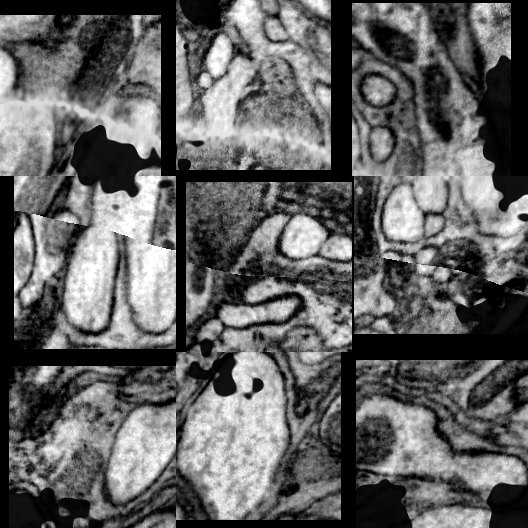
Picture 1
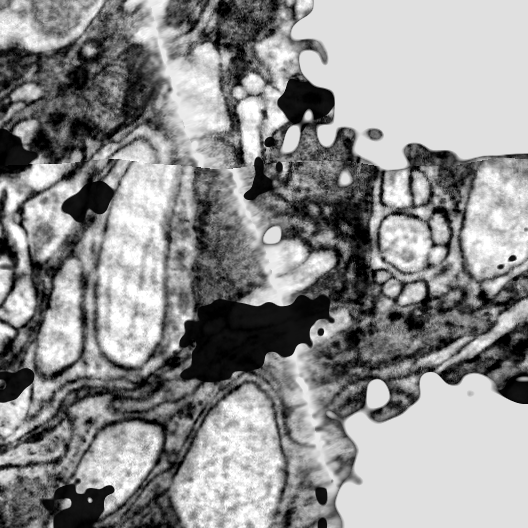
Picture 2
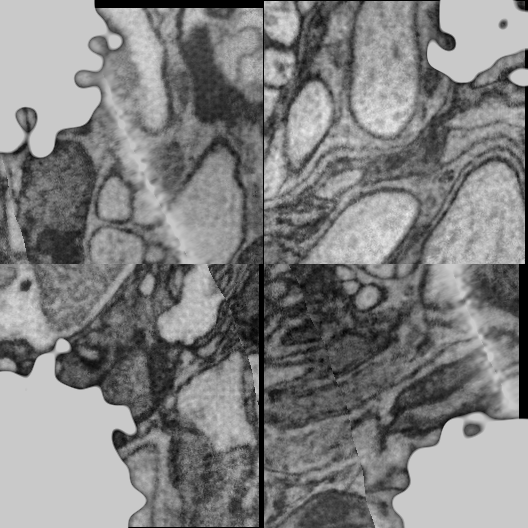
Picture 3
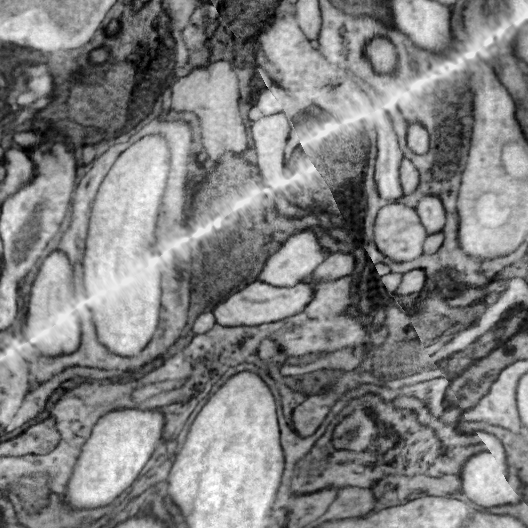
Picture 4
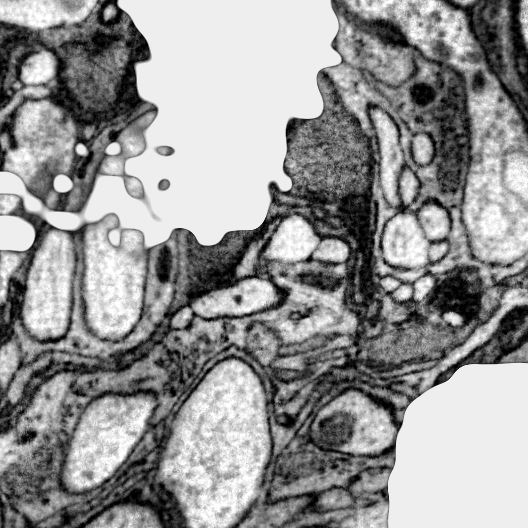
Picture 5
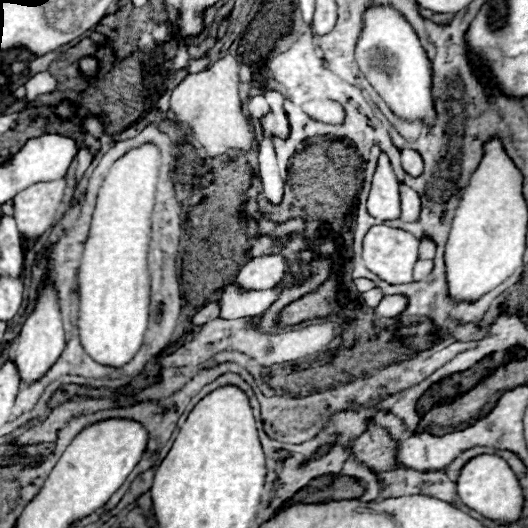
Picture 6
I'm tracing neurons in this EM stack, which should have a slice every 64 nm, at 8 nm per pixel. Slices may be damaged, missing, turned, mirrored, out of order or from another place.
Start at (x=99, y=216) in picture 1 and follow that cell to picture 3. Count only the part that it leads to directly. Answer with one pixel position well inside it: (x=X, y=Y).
(x=385, y=40)

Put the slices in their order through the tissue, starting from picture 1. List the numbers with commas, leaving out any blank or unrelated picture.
1, 5, 4, 2, 6, 3

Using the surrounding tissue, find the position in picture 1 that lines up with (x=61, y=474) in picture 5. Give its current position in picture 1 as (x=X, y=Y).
(x=97, y=493)

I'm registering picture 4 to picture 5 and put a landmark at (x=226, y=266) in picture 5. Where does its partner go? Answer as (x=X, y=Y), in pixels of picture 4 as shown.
(x=240, y=272)

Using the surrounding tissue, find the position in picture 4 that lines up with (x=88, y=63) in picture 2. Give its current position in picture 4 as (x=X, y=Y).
(x=99, y=69)

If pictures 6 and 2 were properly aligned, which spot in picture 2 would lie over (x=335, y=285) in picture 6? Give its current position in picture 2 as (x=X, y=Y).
(x=345, y=276)

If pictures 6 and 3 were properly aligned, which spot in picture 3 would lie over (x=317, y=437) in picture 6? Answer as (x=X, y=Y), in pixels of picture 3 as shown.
(x=318, y=463)

